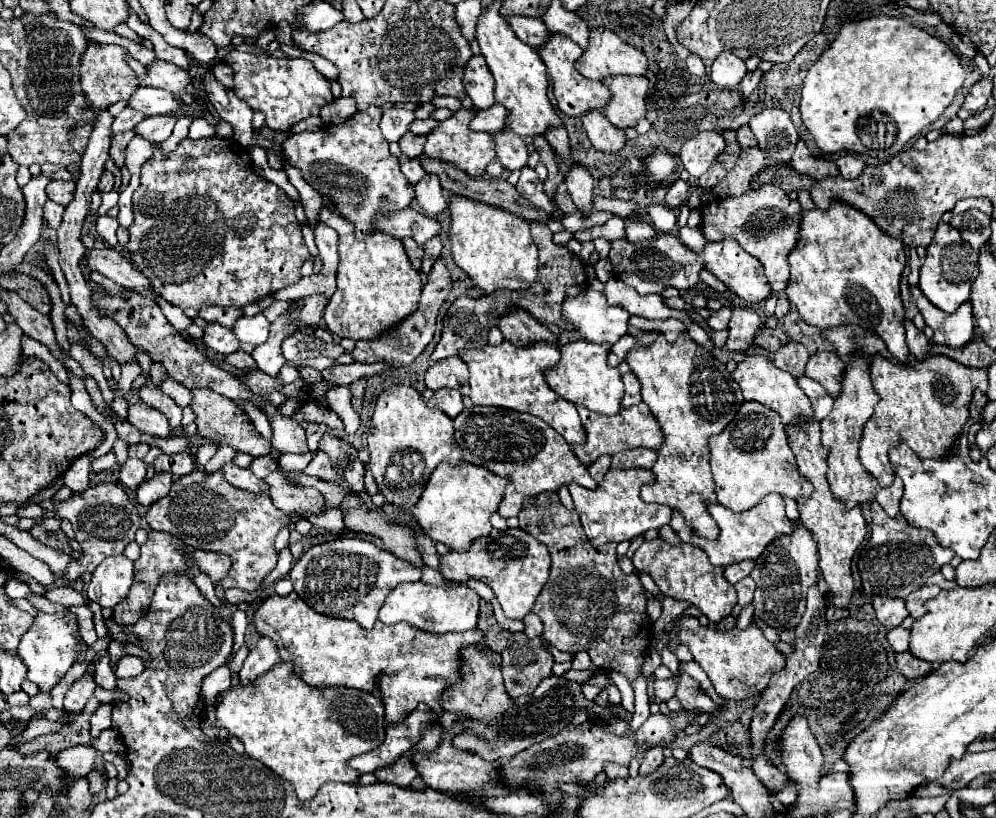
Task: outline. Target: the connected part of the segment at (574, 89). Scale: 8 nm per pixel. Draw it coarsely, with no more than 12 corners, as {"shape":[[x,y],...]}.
{"shape":[[551,33],[537,53],[565,115],[603,109],[609,89],[573,67],[583,53]]}

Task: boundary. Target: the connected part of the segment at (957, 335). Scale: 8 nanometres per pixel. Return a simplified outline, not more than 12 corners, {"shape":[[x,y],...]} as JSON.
{"shape":[[909,289],[925,323],[935,331],[933,343],[961,347],[975,331],[973,311],[965,301],[945,315]]}

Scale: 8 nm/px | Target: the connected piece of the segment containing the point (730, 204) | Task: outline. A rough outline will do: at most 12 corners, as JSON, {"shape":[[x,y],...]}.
{"shape":[[775,185],[715,197],[701,231],[755,255],[773,293],[787,255],[801,207]]}

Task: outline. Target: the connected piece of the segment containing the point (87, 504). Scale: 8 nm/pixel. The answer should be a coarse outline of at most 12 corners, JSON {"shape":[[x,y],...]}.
{"shape":[[99,483],[57,503],[83,559],[67,581],[121,555],[139,513],[117,483]]}

